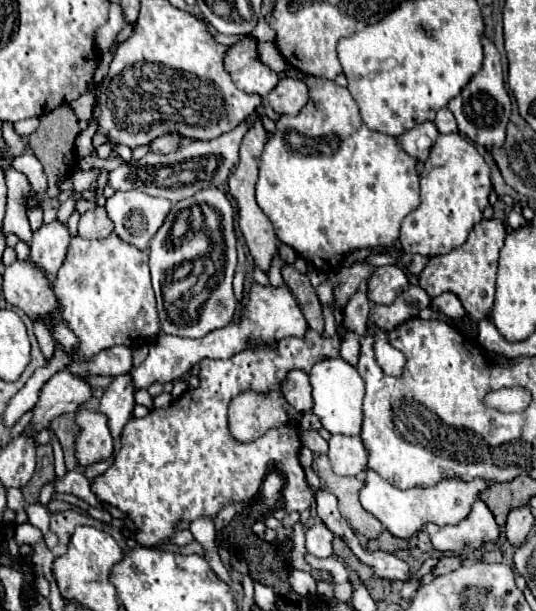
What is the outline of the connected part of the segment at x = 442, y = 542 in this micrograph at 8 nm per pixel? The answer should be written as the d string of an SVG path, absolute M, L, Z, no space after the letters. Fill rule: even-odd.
M480 499L474 503L472 513L462 523L446 527L428 523L426 531L434 549L442 553L478 549L484 543L496 543L500 537L500 527L494 521L494 515L490 515L490 509Z

